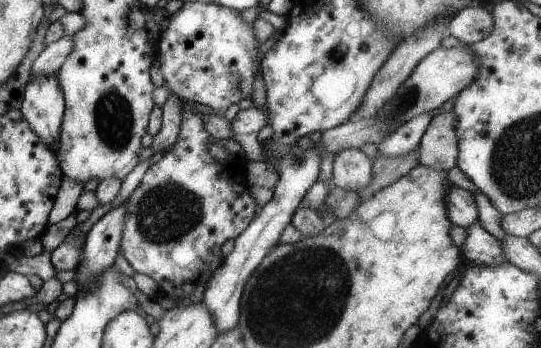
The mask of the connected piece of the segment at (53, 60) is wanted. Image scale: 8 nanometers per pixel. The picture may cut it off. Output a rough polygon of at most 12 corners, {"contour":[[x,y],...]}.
{"contour":[[61,35],[35,57],[30,76],[55,75],[73,46]]}

